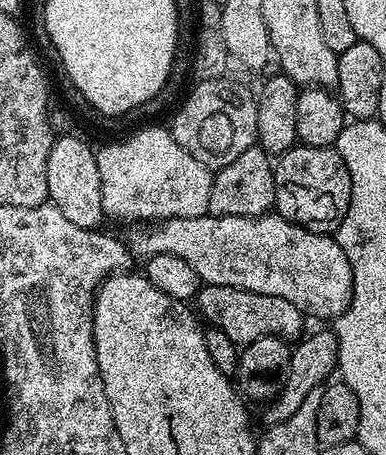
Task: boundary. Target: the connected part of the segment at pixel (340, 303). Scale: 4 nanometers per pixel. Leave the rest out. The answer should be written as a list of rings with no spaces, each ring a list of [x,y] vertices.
[[[276,212],[260,214],[255,218],[248,216],[224,216],[216,218],[169,218],[161,224],[138,224],[128,237],[131,255],[149,256],[152,254],[172,254],[188,260],[203,283],[211,286],[231,286],[248,292],[260,292],[264,296],[280,296],[302,311],[303,315],[314,318],[336,320],[350,306],[354,295],[352,264],[344,256],[337,237],[317,234],[305,230],[294,222],[282,218]]]

